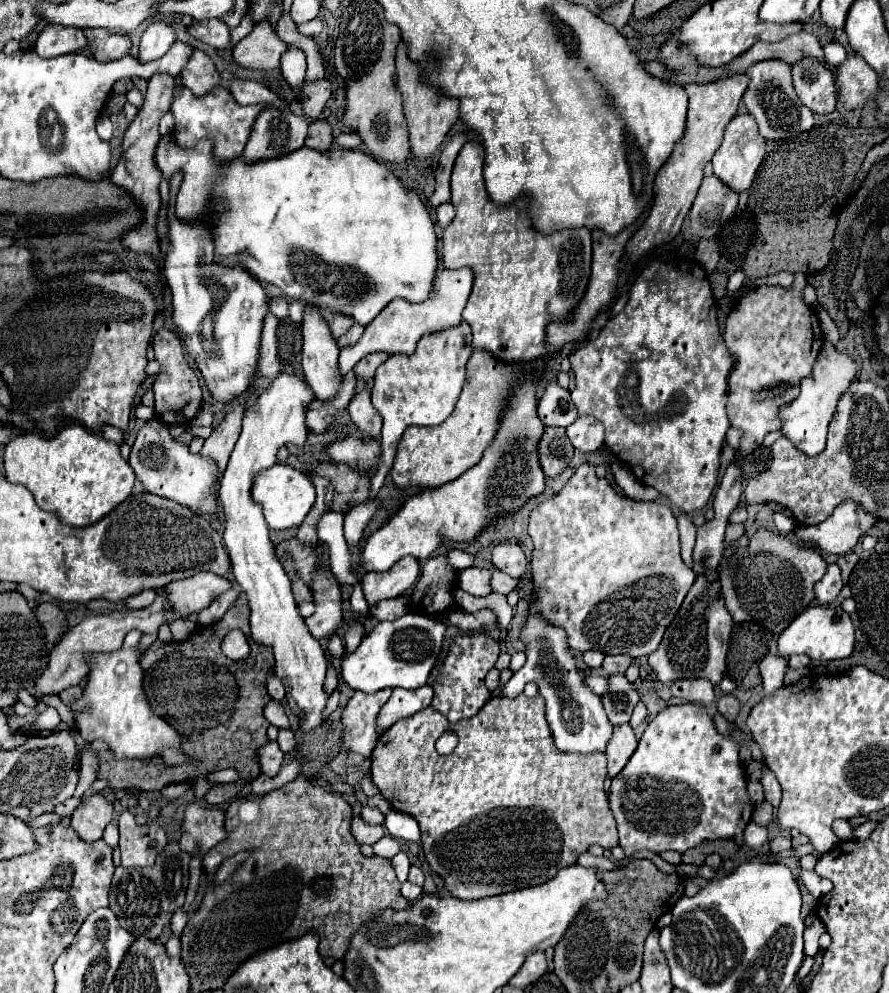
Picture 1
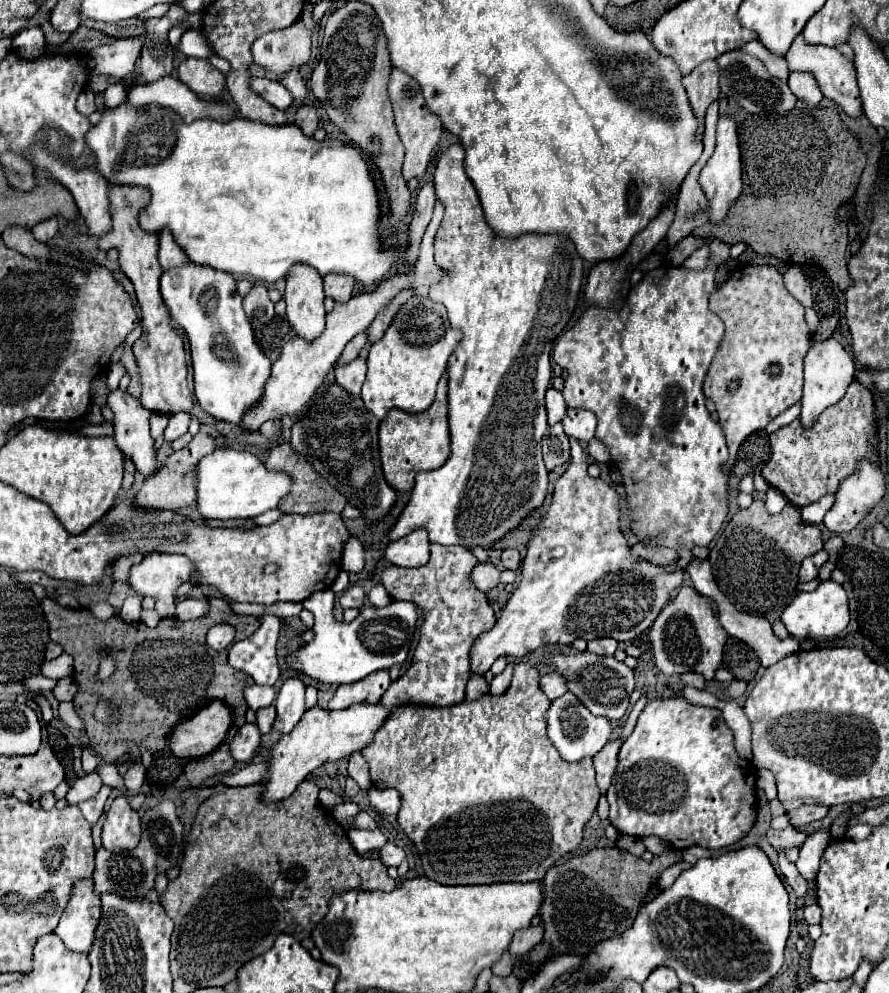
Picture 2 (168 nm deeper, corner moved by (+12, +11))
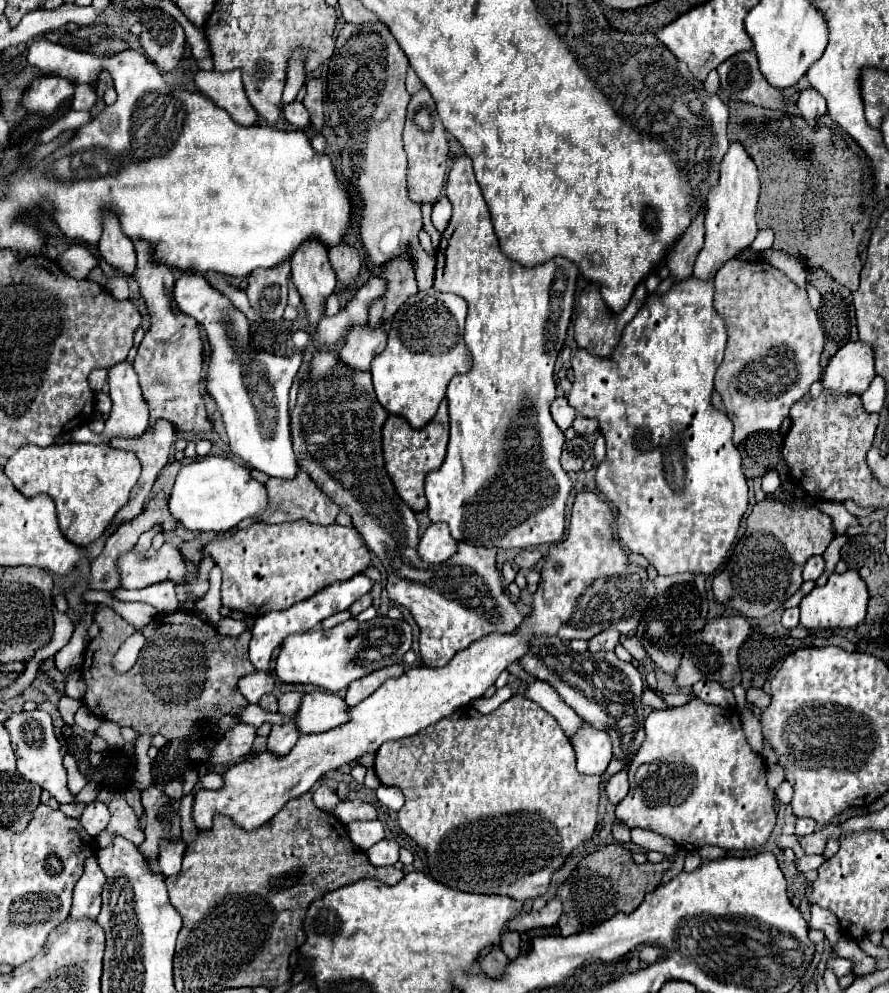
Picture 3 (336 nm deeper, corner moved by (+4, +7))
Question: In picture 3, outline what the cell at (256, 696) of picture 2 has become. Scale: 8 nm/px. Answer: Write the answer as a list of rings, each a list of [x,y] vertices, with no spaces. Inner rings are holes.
[[[255,670],[253,674],[247,674],[239,680],[239,690],[251,704],[257,704],[263,694],[271,694],[273,686],[275,686],[273,676],[261,674],[259,670]]]

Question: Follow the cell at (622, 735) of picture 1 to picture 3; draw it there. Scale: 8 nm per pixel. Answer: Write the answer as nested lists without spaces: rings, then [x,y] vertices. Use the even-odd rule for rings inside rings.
[[[619,770],[615,776],[609,778],[607,782],[607,796],[609,802],[619,804],[621,798],[625,798],[625,794],[629,792],[629,782],[627,782],[627,770]]]

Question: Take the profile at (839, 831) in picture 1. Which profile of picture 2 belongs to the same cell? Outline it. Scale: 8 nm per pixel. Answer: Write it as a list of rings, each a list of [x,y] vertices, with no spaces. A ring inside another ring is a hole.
[[[801,806],[793,812],[787,812],[787,816],[789,816],[791,826],[807,828],[811,824],[819,824],[819,820],[823,820],[827,816],[827,812],[829,812],[829,808],[825,808],[825,806]]]

